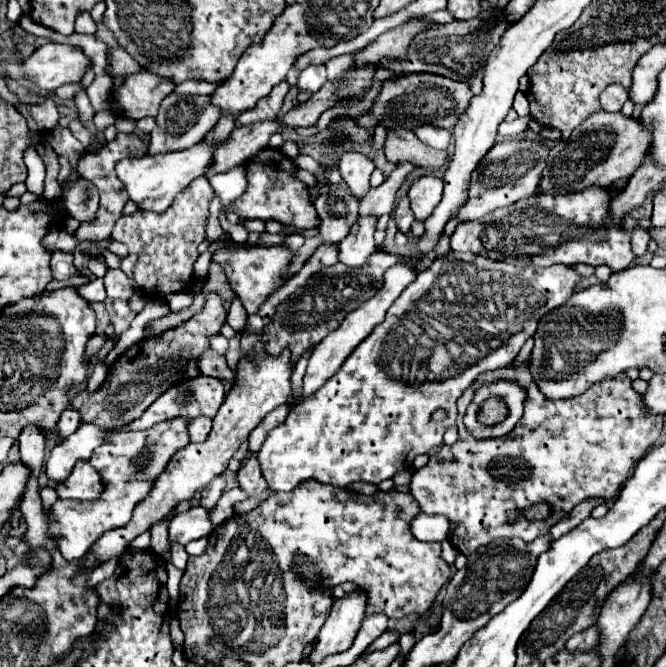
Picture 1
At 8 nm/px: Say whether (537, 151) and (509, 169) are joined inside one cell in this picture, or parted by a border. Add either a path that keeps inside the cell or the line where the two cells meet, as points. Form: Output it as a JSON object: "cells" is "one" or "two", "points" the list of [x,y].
{"cells":"one","points":[[519,160]]}

